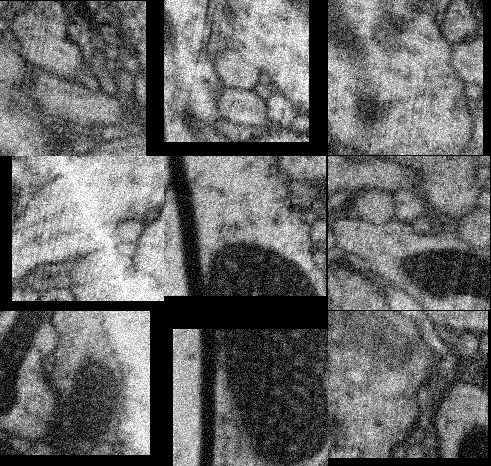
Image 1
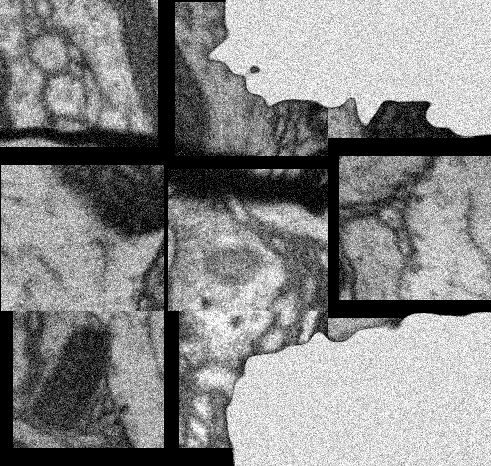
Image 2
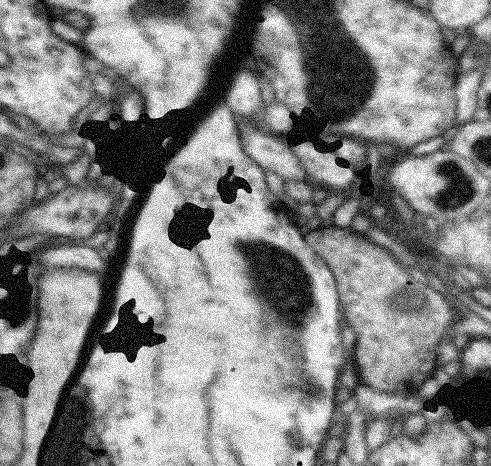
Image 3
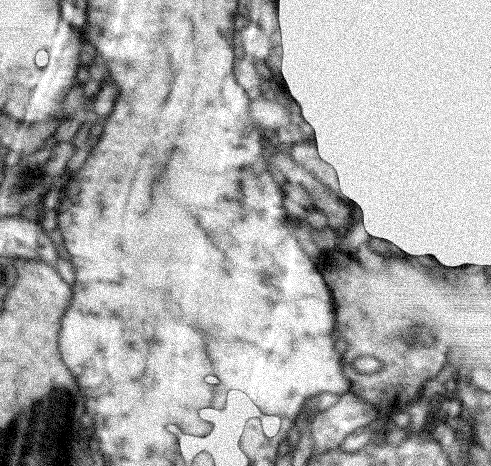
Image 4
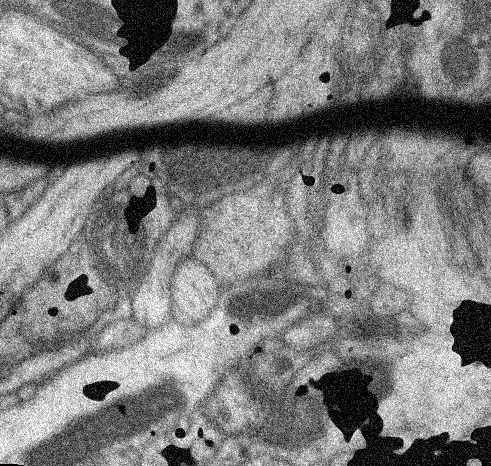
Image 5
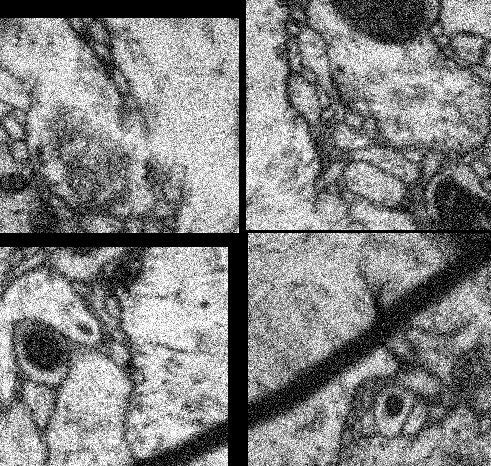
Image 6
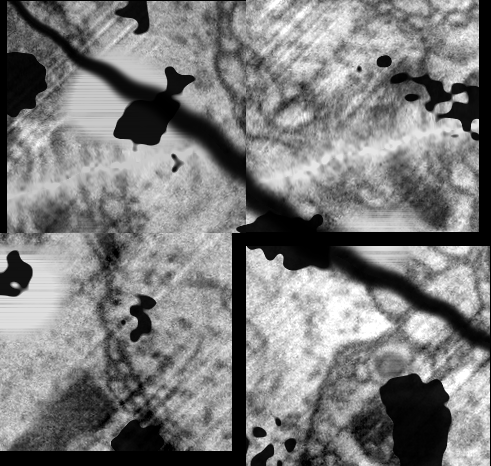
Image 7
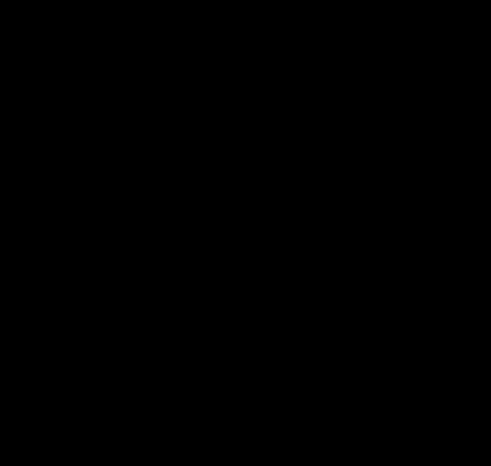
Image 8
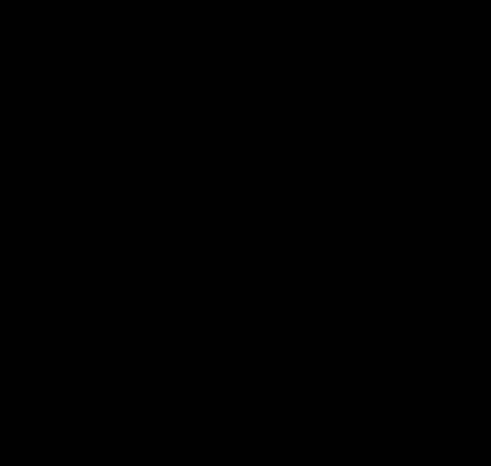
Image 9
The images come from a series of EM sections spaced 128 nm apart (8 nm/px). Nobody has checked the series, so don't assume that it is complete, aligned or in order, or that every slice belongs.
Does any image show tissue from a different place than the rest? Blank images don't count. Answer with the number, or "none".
5

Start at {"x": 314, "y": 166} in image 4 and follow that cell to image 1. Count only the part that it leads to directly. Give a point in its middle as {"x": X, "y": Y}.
{"x": 376, "y": 206}

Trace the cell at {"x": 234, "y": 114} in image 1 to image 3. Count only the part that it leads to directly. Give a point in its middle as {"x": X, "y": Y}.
{"x": 242, "y": 91}

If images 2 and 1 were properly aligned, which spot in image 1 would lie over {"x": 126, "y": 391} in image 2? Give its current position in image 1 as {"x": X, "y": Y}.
{"x": 142, "y": 441}

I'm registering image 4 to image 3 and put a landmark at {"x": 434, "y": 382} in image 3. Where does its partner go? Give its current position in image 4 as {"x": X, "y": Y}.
{"x": 417, "y": 415}

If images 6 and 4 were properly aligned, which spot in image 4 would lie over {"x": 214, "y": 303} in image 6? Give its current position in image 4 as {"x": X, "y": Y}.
{"x": 154, "y": 227}

